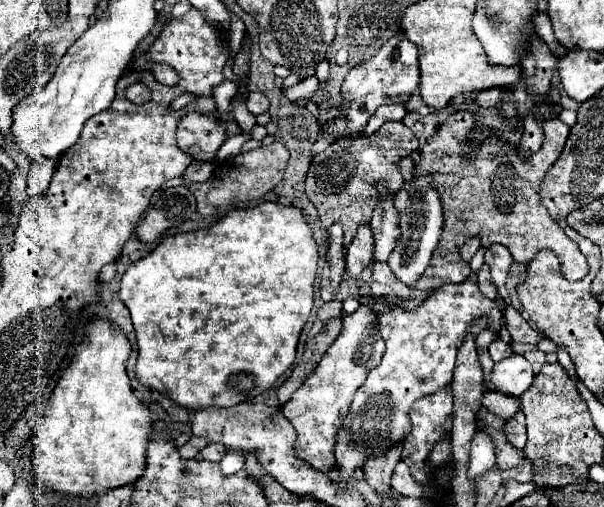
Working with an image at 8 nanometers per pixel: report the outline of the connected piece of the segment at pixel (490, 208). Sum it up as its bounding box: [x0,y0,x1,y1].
[400,111,588,311]

